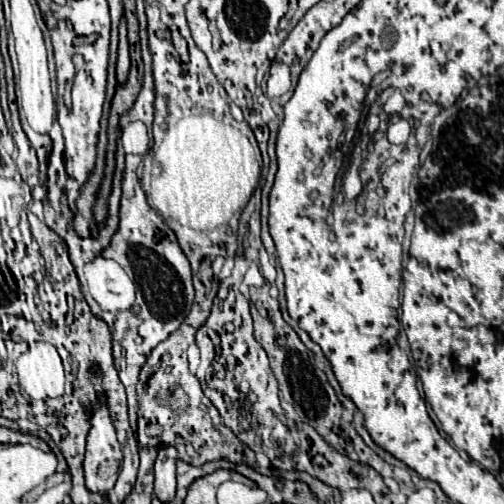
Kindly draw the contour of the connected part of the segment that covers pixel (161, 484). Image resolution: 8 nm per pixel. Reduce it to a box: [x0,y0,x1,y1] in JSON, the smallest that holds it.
[155,447,175,501]

